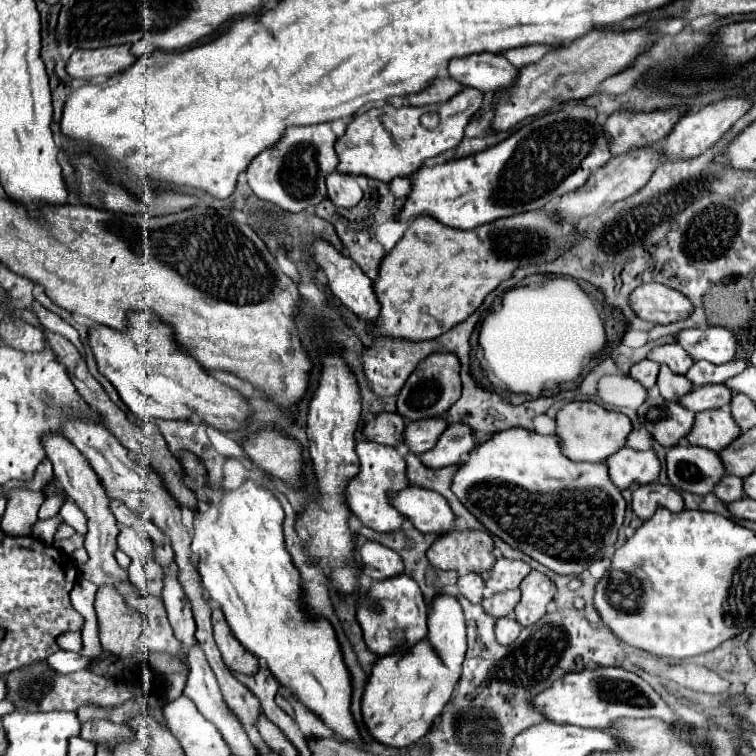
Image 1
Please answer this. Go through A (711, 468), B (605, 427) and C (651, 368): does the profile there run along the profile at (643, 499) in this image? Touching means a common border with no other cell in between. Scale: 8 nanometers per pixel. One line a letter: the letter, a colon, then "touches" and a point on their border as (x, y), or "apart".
A: touches (675, 488)
B: apart
C: apart

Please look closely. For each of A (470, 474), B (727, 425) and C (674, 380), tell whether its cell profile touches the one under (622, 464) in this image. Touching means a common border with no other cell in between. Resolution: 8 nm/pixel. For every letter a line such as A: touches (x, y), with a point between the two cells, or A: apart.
A: touches (611, 479)
B: apart
C: apart

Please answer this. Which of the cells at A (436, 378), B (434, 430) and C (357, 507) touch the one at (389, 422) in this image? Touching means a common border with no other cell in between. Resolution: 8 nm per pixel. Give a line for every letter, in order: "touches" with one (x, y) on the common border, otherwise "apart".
A: touches (401, 416)
B: touches (403, 434)
C: touches (382, 443)

